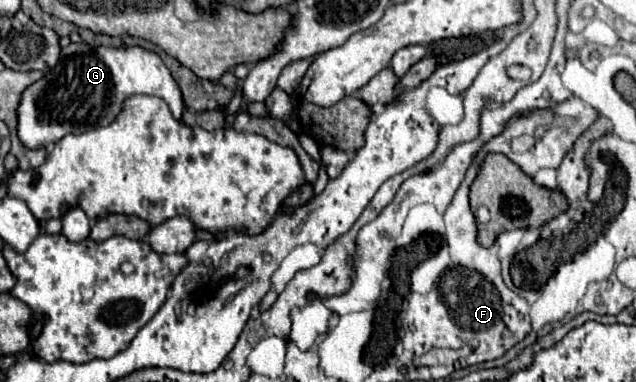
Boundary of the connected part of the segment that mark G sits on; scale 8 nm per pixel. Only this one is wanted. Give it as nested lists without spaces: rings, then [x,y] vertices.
[[[71,44],[61,50],[59,64],[49,70],[49,74],[35,84],[31,84],[21,98],[21,104],[17,108],[19,114],[19,138],[27,148],[41,148],[51,142],[61,140],[67,134],[77,134],[85,132],[91,128],[101,128],[109,126],[111,122],[117,120],[119,112],[123,110],[123,102],[131,96],[159,96],[163,98],[173,116],[181,118],[185,110],[183,94],[171,76],[169,68],[163,64],[163,60],[155,52],[147,52],[143,48],[93,48],[89,44]]]

